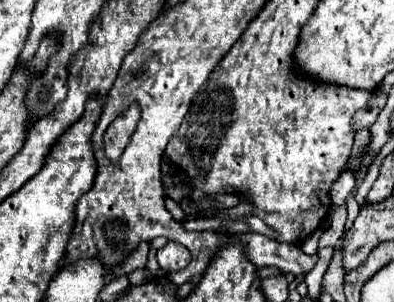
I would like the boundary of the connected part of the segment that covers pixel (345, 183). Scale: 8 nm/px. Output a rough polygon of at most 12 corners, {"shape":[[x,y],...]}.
{"shape":[[345,171],[331,187],[333,205],[345,205],[355,175]]}

